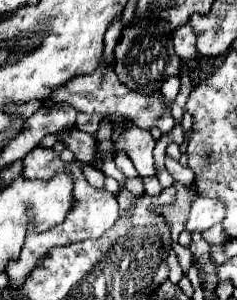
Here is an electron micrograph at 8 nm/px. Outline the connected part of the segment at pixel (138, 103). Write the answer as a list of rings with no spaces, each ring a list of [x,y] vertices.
[[[115,17],[115,21],[111,23],[111,27],[107,29],[107,35],[105,35],[105,49],[103,49],[103,57],[101,57],[101,63],[99,67],[89,73],[89,75],[79,75],[79,77],[73,77],[67,85],[59,87],[53,91],[51,99],[55,103],[67,103],[67,105],[73,105],[73,109],[77,111],[85,111],[85,113],[121,113],[125,115],[127,119],[131,119],[133,123],[137,123],[137,127],[141,129],[159,129],[161,133],[167,133],[173,129],[173,117],[169,113],[169,109],[165,109],[165,95],[163,93],[137,93],[129,87],[125,87],[115,71],[113,71],[113,49],[115,49],[115,43],[119,39],[119,33],[121,33],[121,17]]]

